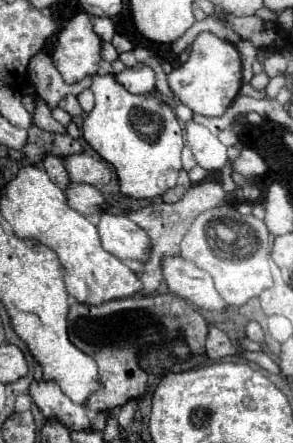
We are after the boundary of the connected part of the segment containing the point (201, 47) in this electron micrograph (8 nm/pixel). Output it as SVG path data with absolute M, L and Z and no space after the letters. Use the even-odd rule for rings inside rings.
M201 33L191 45L189 59L169 73L169 87L175 97L181 99L193 113L207 117L221 117L233 103L241 89L241 59L233 43L215 37L213 33Z

